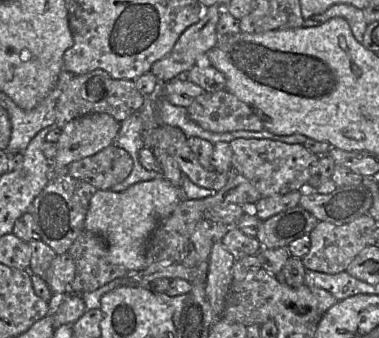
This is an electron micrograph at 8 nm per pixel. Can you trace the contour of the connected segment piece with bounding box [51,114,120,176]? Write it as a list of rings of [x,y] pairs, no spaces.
[[[89,114],[68,122],[56,142],[52,176],[74,161],[92,156],[114,143],[120,123],[108,114]]]

